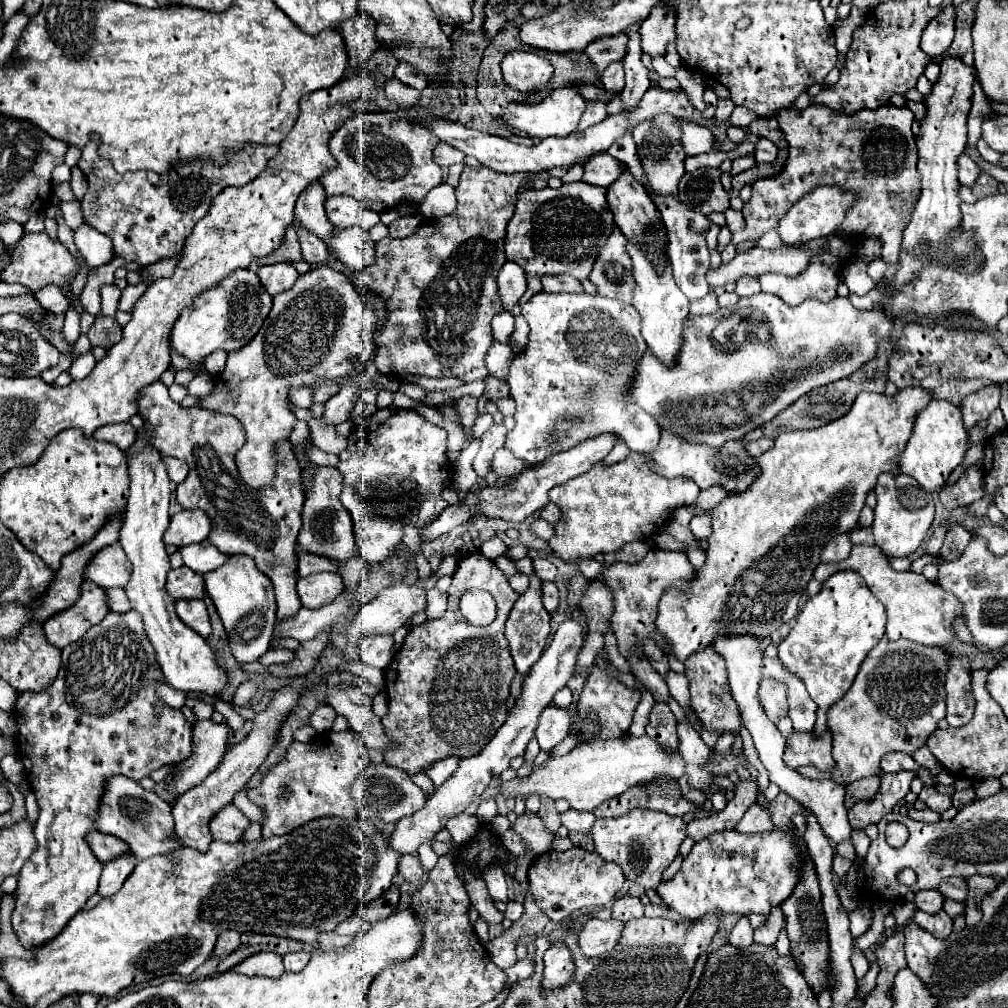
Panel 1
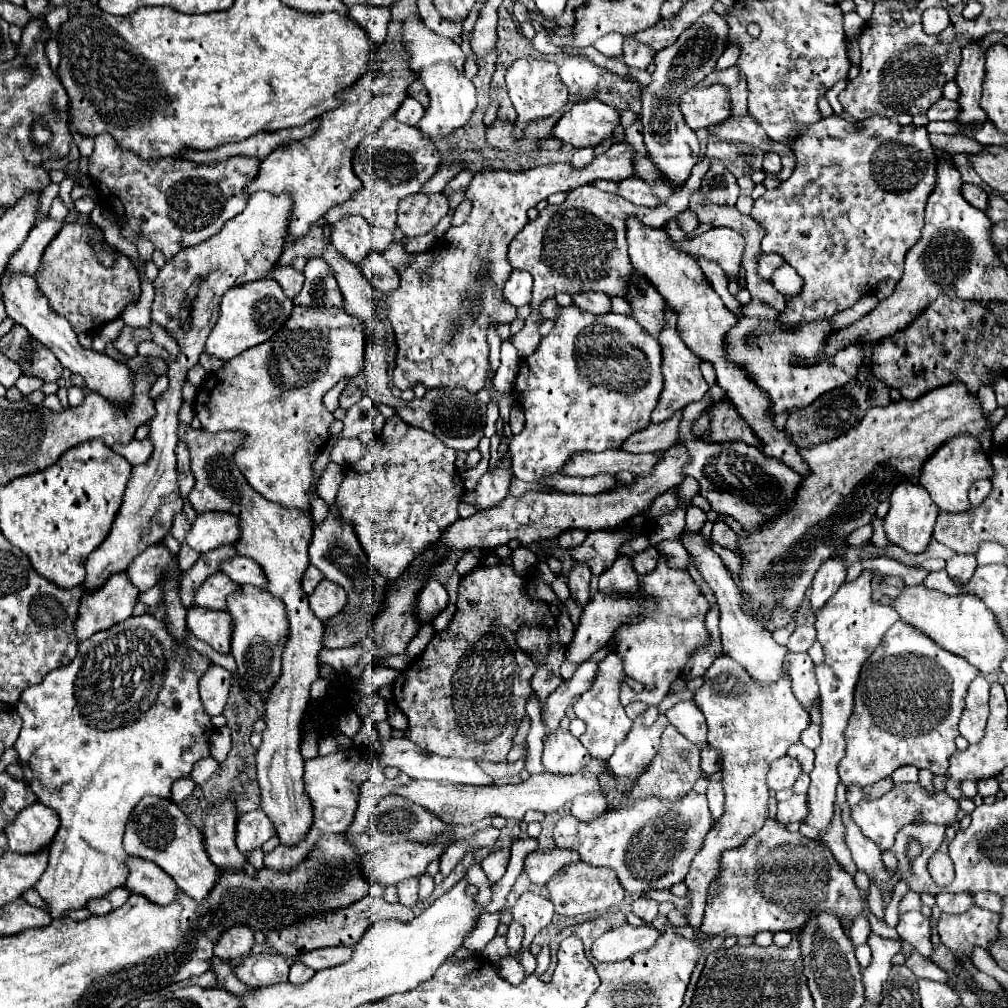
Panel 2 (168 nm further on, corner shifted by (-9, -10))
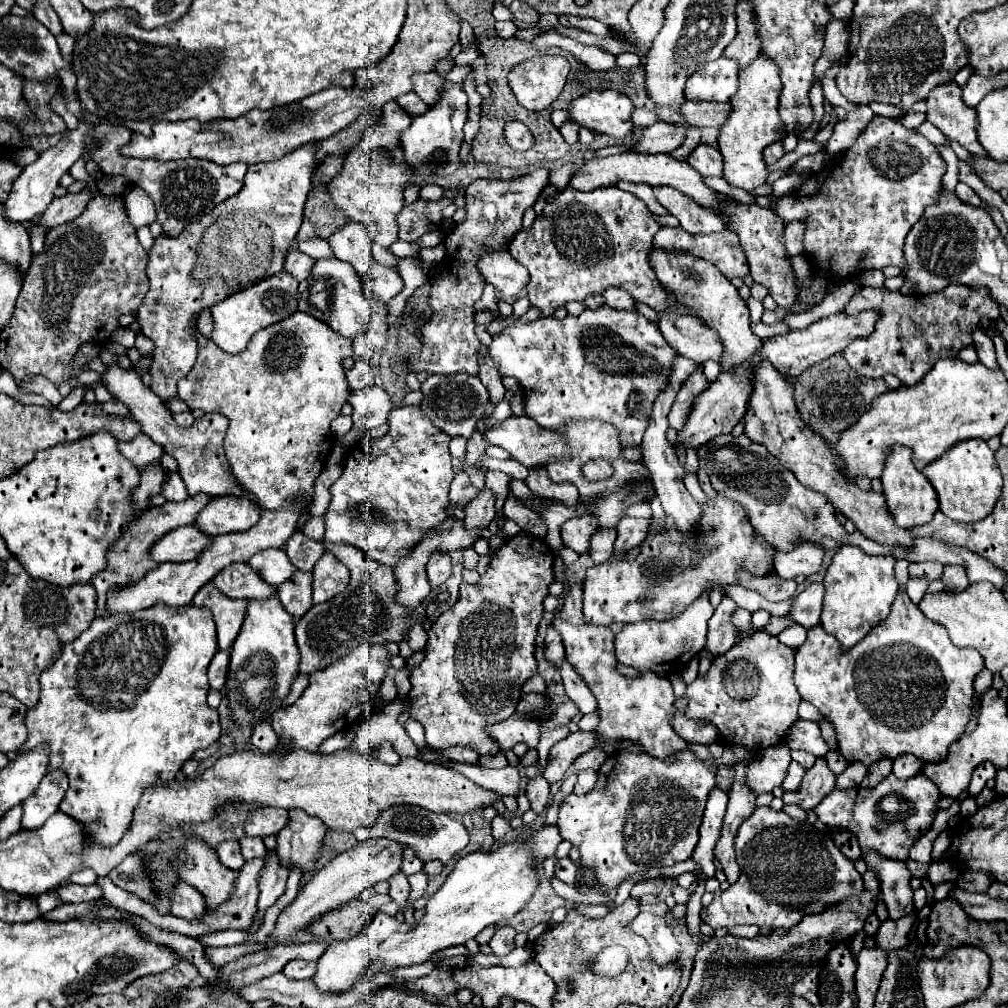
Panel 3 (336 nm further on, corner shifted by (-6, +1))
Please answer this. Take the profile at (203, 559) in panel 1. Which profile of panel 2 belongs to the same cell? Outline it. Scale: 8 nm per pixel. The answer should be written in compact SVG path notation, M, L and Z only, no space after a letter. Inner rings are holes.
M238 556L238 558L232 558L228 562L222 564L220 568L226 576L230 576L236 584L250 584L254 588L260 588L260 590L268 590L268 582L266 582L266 576L264 576L264 570L258 566L258 562L254 562L252 558L246 558L246 556Z

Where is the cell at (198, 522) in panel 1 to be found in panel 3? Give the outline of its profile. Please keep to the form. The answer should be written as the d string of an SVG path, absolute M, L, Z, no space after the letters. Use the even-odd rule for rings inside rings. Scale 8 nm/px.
M227 495L211 499L197 515L195 527L207 537L215 537L233 531L247 531L259 521L259 517L261 517L259 505L245 497Z

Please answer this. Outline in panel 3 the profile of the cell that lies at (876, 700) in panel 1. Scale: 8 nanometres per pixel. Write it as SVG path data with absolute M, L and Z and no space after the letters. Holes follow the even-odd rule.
M899 591L897 597L895 597L895 601L893 601L891 615L889 615L887 619L883 619L881 623L877 623L877 625L867 633L867 637L865 637L863 641L859 641L859 643L857 643L853 649L849 649L847 653L841 653L837 639L835 639L833 635L825 633L821 625L811 627L811 629L807 631L805 643L803 643L803 645L797 649L797 653L795 653L795 687L797 687L799 695L801 695L805 701L809 701L811 705L815 705L815 707L835 725L837 741L839 741L839 753L841 753L849 763L861 761L865 767L869 767L869 765L873 765L875 761L881 761L881 759L897 759L897 757L903 755L903 753L911 753L911 755L915 755L917 759L927 761L927 763L939 763L939 761L945 759L949 745L955 743L955 741L963 735L963 731L965 731L965 727L967 727L967 723L969 723L969 713L971 713L971 703L973 703L973 679L977 677L977 673L979 673L983 667L985 667L985 665L983 665L983 657L979 655L979 651L975 651L975 649L961 649L961 647L953 645L951 639L949 639L949 635L947 635L947 631L945 631L945 627L939 625L939 623L935 623L935 621L931 621L931 619L927 619L927 617L919 611L919 607L917 607L915 603L911 603L911 599L907 597L907 593L905 593L905 591Z

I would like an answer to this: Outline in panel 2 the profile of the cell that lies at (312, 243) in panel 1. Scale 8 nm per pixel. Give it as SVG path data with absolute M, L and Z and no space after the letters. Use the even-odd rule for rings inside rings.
M310 258L304 268L304 288L294 298L296 306L306 308L344 308L340 286L334 278L334 270L322 258Z

